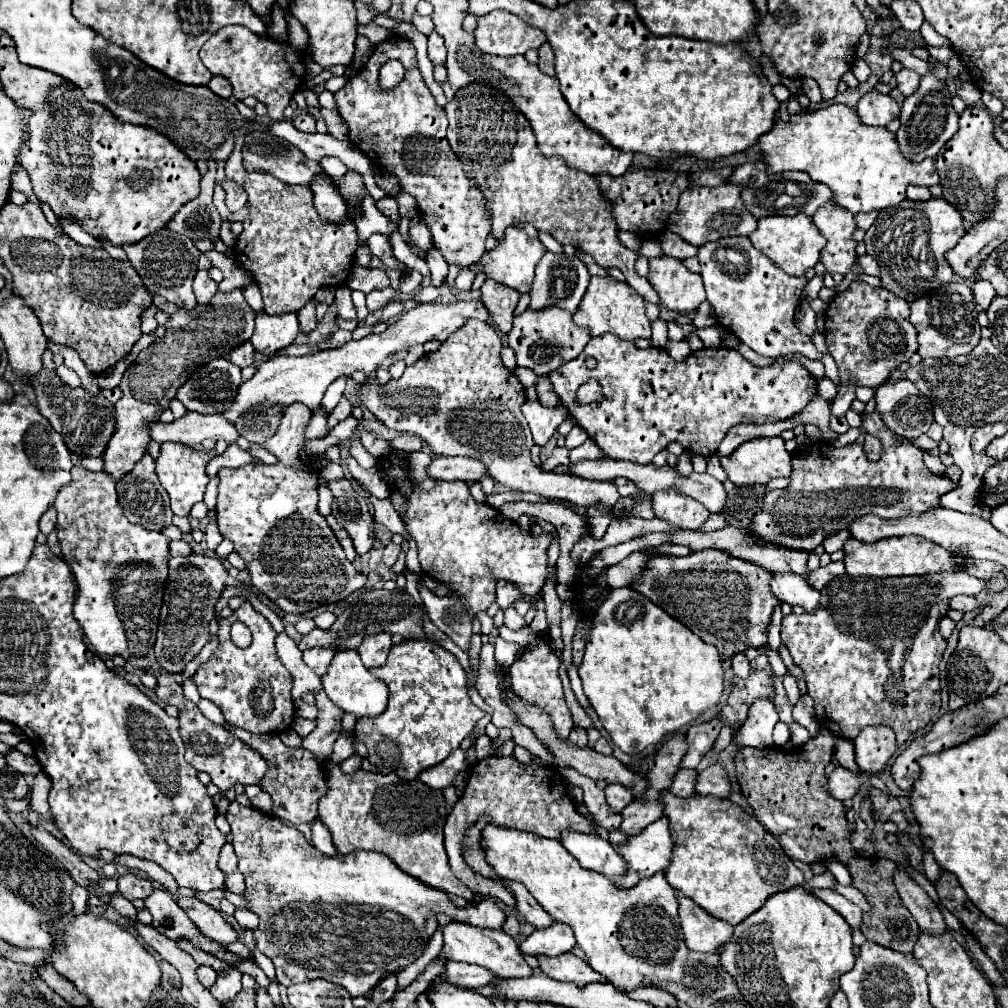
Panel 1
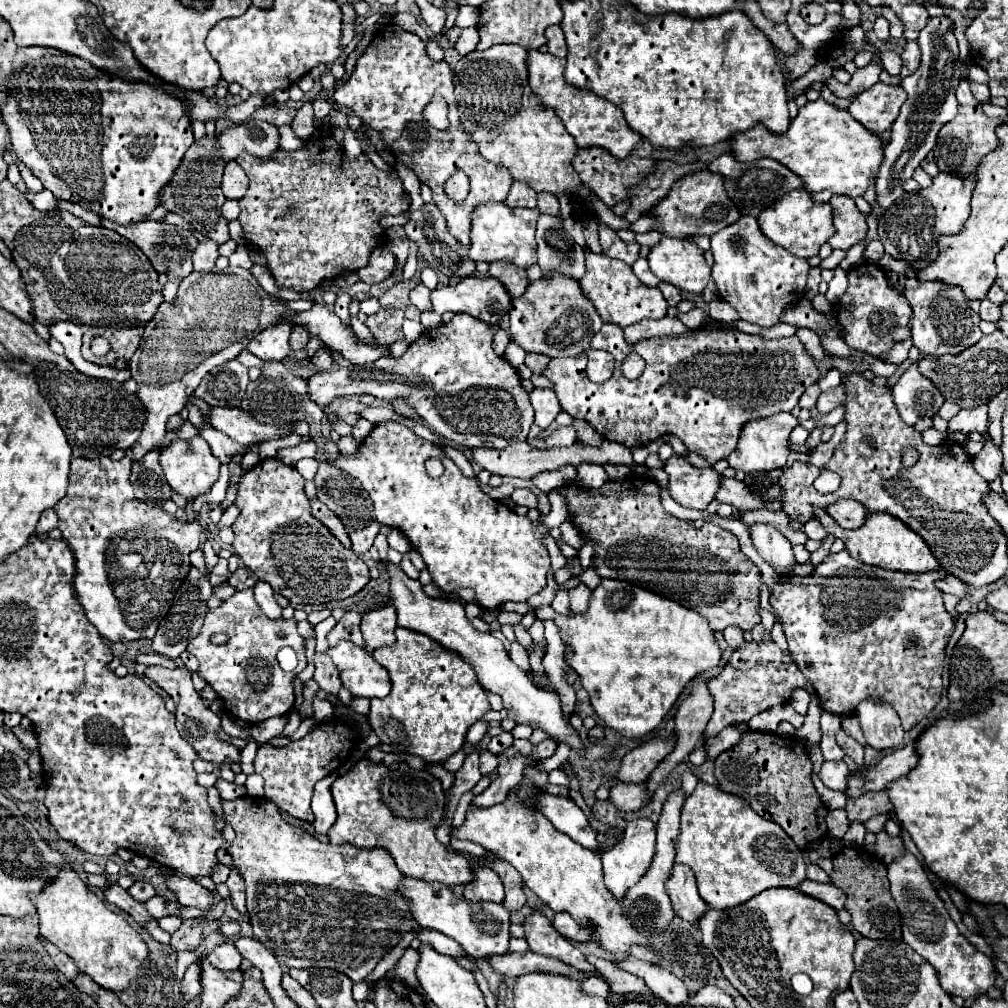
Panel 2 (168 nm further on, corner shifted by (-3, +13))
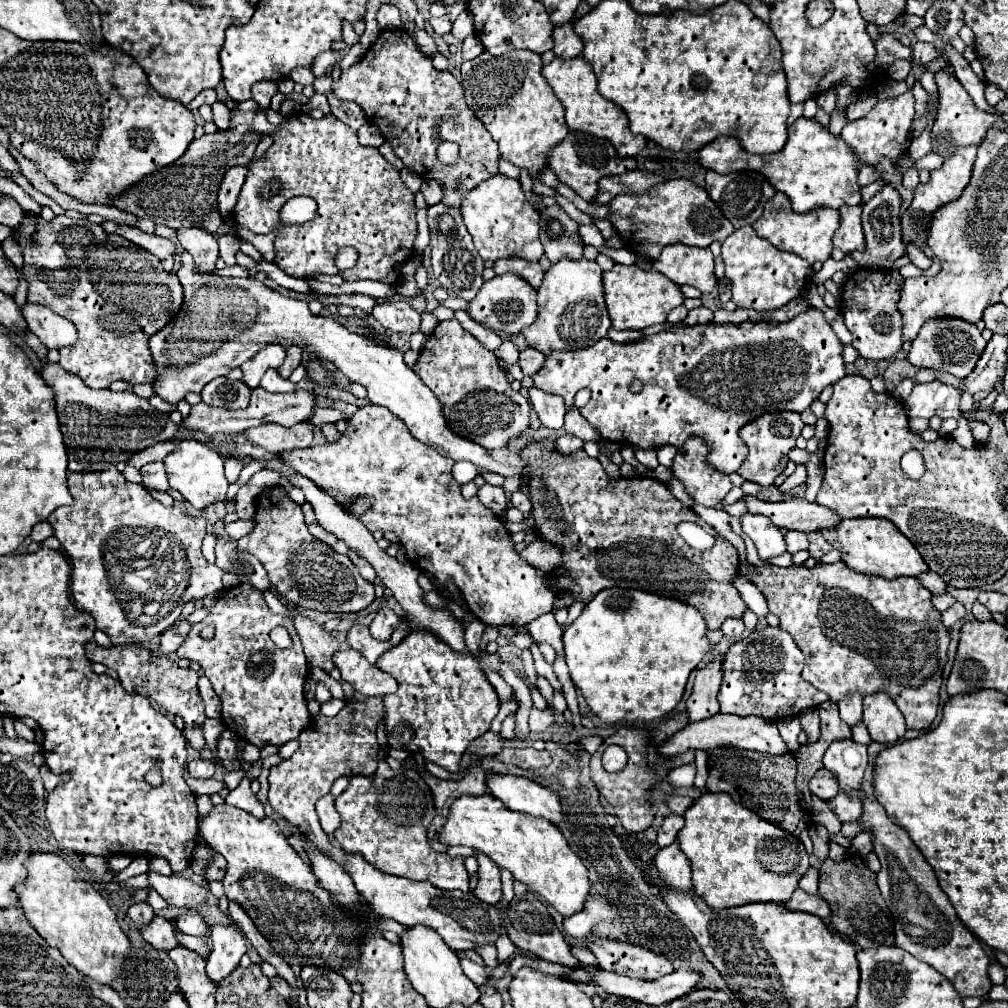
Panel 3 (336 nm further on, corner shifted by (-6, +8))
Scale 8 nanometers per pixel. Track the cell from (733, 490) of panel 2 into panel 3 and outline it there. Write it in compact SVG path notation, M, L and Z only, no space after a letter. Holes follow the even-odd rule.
M743 496L747 504L747 512L767 516L775 526L785 530L801 530L815 532L825 528L835 528L841 524L841 516L831 512L831 508L823 508L821 504L807 502L805 498L787 498L783 502L765 502L757 496Z

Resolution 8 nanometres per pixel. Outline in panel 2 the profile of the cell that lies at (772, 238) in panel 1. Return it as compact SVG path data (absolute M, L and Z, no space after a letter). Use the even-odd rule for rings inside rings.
M804 189L790 191L780 201L776 201L772 207L766 207L758 215L758 225L770 241L784 247L792 255L804 257L804 259L818 255L820 247L834 235L832 207L828 203L822 203L822 205L812 203L812 199L808 199L808 193L804 193Z

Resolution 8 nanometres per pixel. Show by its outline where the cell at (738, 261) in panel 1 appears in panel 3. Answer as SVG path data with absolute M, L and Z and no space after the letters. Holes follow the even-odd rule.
M743 226L727 236L721 248L721 256L725 262L725 278L731 282L731 300L739 308L749 308L761 314L779 310L793 298L799 298L811 272L811 264L791 252L777 250L767 240L759 238L751 226Z

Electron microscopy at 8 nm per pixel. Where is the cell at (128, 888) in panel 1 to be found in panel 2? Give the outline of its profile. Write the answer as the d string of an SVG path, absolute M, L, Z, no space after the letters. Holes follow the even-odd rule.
M136 881L136 883L128 889L128 893L130 893L136 901L140 901L140 903L144 903L144 901L148 901L148 899L152 899L152 897L156 895L154 887L152 887L148 881Z

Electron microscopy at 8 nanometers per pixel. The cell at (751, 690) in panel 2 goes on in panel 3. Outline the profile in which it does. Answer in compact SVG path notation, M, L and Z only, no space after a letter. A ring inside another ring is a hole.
M781 628L753 630L737 640L723 662L723 682L719 690L721 712L735 712L737 716L761 716L767 720L781 720L797 716L805 708L817 708L829 696L801 678L805 656L793 642L791 634Z

